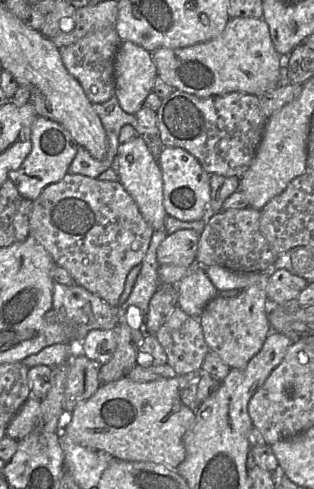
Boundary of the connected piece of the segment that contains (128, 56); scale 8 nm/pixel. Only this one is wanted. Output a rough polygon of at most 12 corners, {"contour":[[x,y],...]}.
{"contour":[[122,41],[115,56],[115,97],[136,114],[153,91],[152,53]]}

